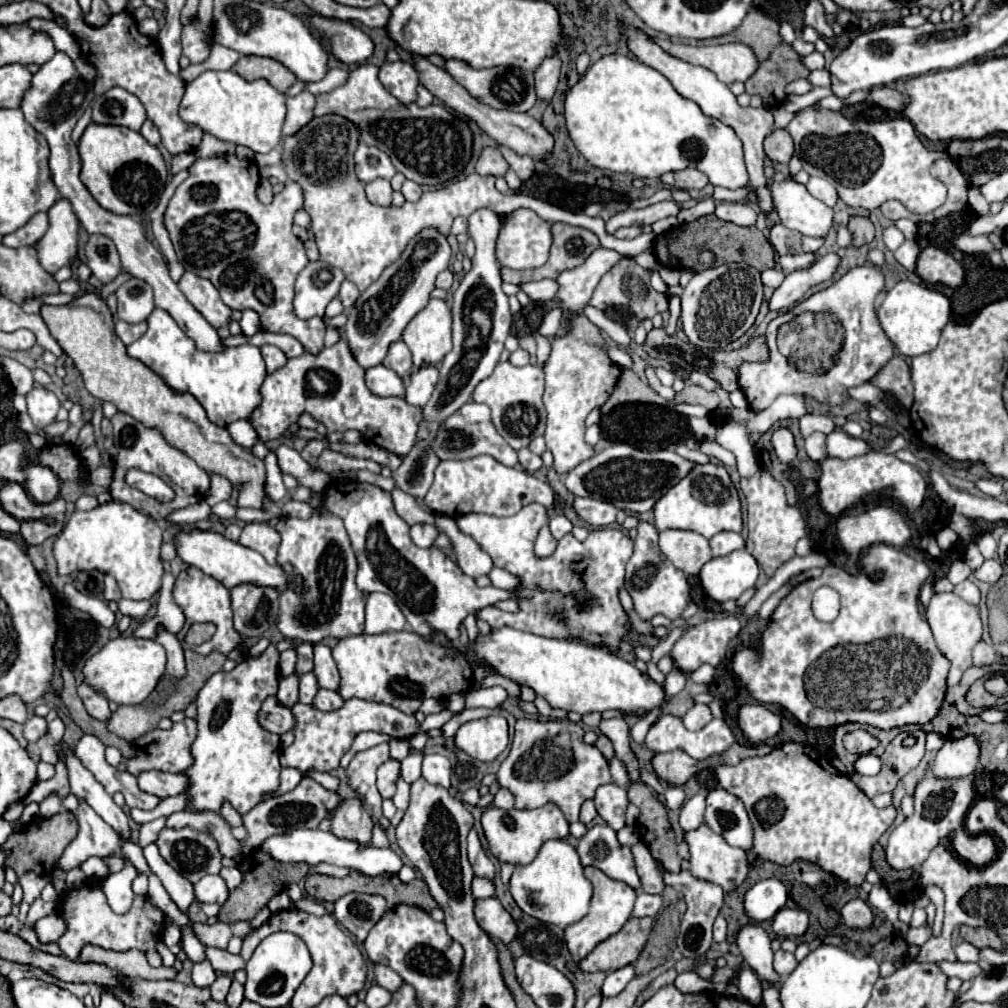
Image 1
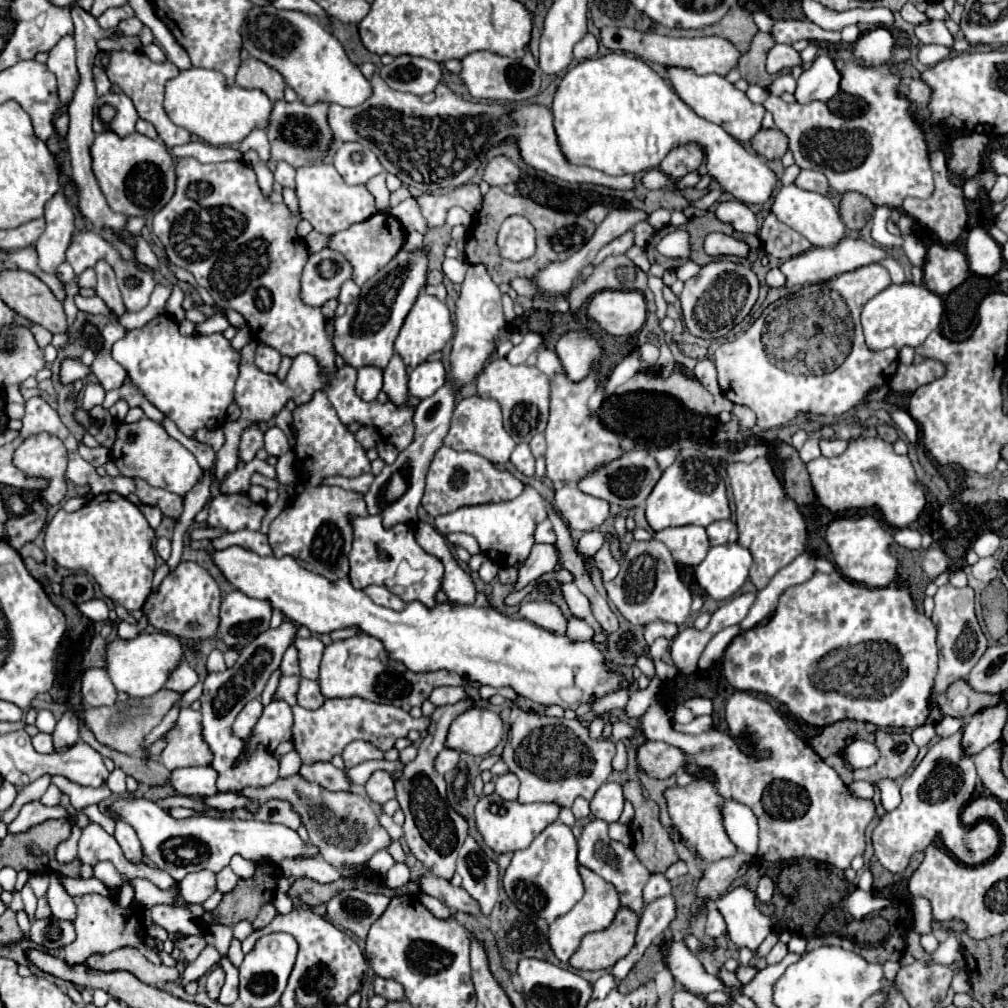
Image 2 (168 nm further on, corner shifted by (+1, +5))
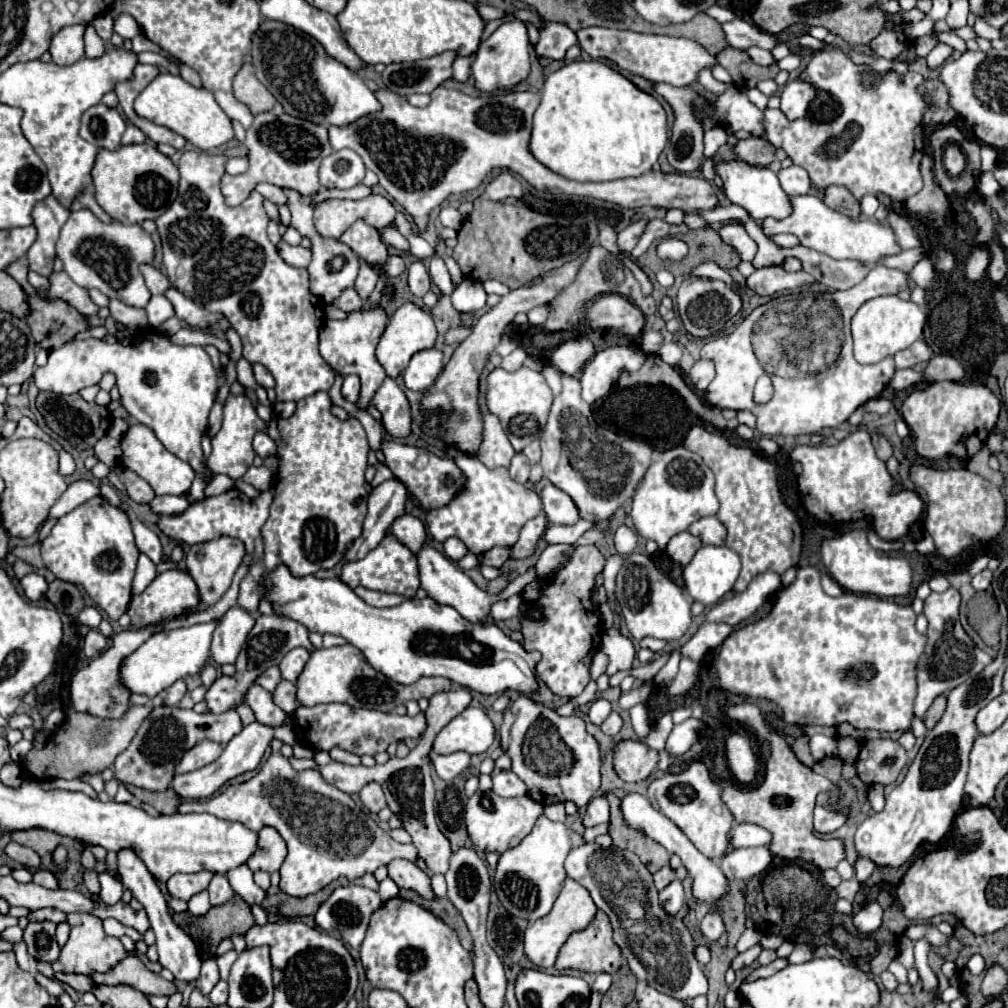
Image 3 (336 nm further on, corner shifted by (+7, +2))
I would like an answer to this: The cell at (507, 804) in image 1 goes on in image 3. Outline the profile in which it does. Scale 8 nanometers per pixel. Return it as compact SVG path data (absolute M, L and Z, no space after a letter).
M494 771L492 781L494 781L492 791L500 797L522 797L528 793L524 781L520 781L520 777L514 775L512 771Z

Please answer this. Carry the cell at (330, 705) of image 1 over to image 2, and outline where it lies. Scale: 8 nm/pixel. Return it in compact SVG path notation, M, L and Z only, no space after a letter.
M300 678L300 688L296 698L302 708L320 708L324 704L324 696L320 692L318 682L306 680L306 678Z

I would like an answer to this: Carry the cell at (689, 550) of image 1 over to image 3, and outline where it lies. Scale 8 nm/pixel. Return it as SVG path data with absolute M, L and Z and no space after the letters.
M682 531L678 535L674 535L668 545L666 545L666 553L678 561L680 565L688 565L692 561L692 557L696 555L696 551L702 547L702 541L698 537L694 537L692 533L688 531Z

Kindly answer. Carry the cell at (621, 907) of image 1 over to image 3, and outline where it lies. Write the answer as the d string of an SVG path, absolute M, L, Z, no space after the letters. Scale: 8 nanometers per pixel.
M568 877L560 895L558 895L558 899L556 899L556 903L554 903L554 907L552 907L552 913L548 913L548 917L542 917L542 919L534 921L524 931L524 951L528 953L528 959L534 965L540 965L540 967L546 967L546 969L554 967L556 957L560 953L560 947L566 943L570 933L586 929L592 923L596 911L598 911L598 907L592 901L590 891L586 887L582 887L578 881Z

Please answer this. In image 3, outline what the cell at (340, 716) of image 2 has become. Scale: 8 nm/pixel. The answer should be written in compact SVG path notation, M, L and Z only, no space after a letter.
M328 703L328 705L314 705L314 707L298 707L290 717L292 729L300 741L300 745L312 751L330 751L332 747L346 749L356 755L376 755L386 751L390 743L402 741L406 737L418 739L426 729L424 713L416 717L400 717L396 713L382 713L374 709L356 709L346 703Z

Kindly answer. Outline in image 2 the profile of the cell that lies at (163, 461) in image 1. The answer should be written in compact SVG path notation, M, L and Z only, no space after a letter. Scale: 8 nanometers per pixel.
M142 418L134 424L118 426L116 442L112 446L112 458L124 476L142 478L150 486L158 486L174 494L180 494L180 496L186 496L202 476L202 468L196 462L194 454L186 450L180 442L170 438L166 430L150 418Z

